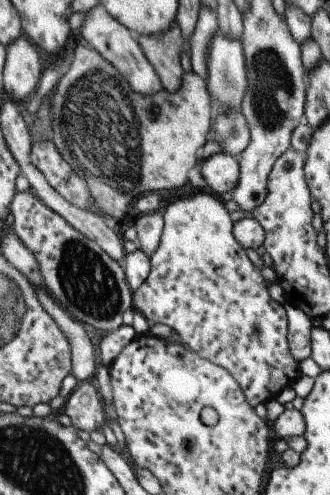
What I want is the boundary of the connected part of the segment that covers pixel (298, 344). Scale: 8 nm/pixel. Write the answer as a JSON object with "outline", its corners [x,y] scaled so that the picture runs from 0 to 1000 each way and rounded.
{"outline":[[[864,608],[855,620],[864,624],[873,646],[870,703],[876,715],[894,723],[894,731],[906,735],[912,727],[939,719],[936,667],[948,655],[888,614]]]}

